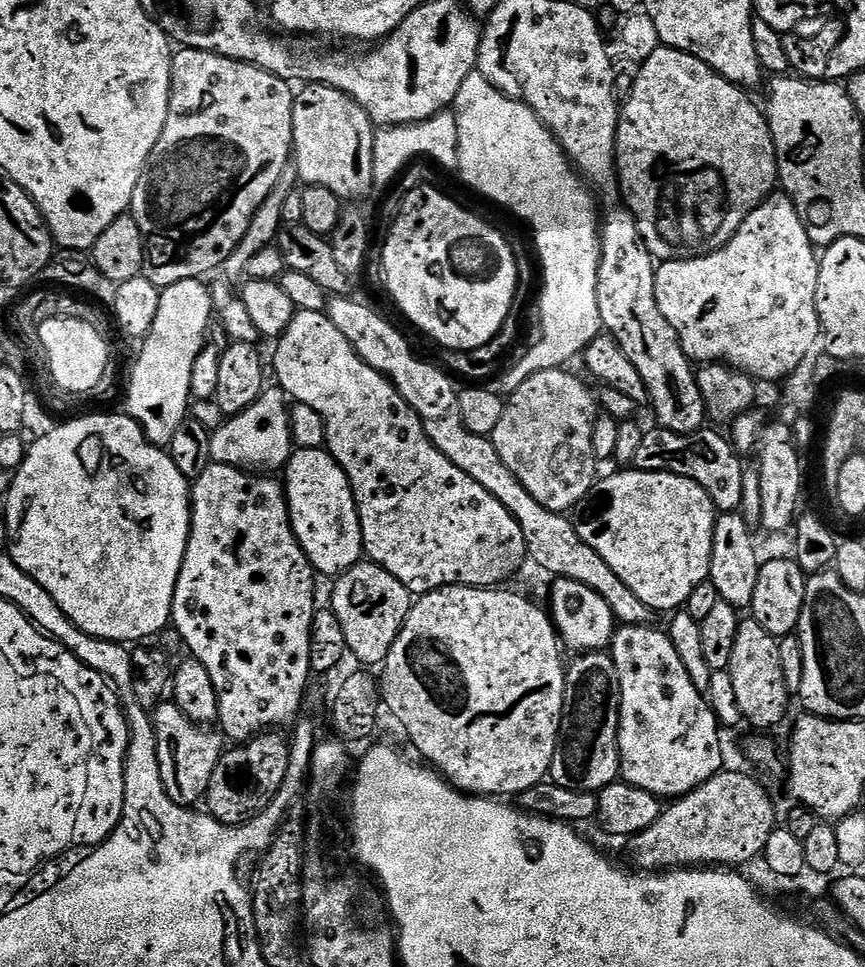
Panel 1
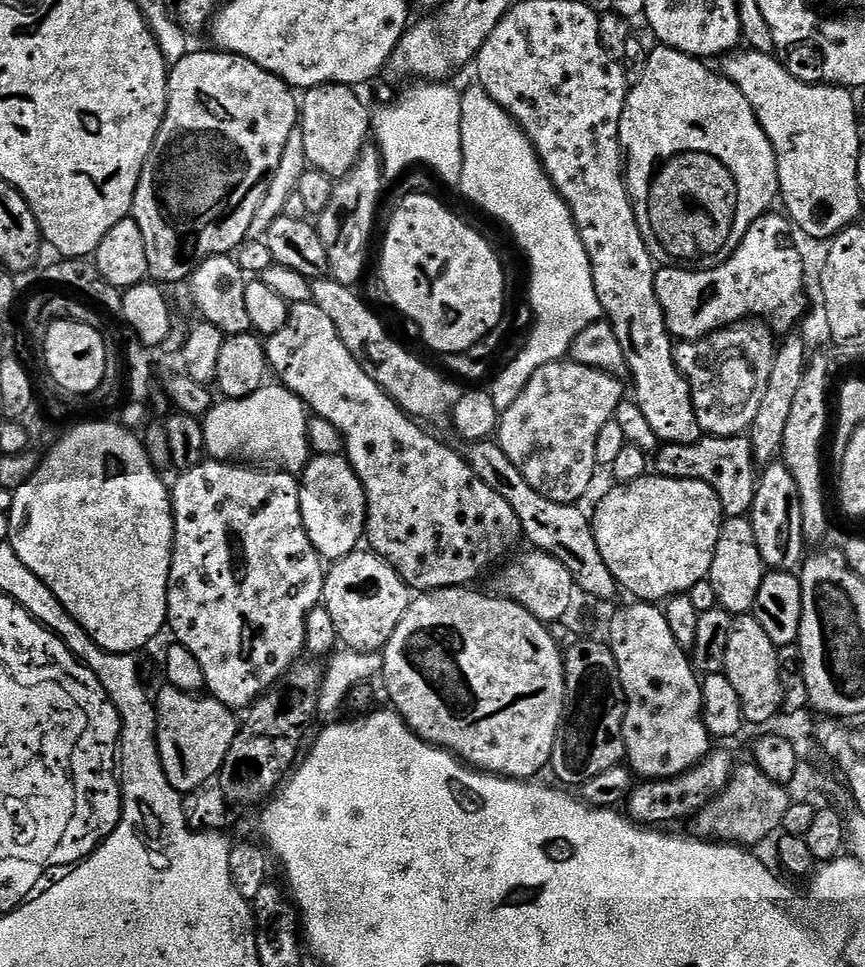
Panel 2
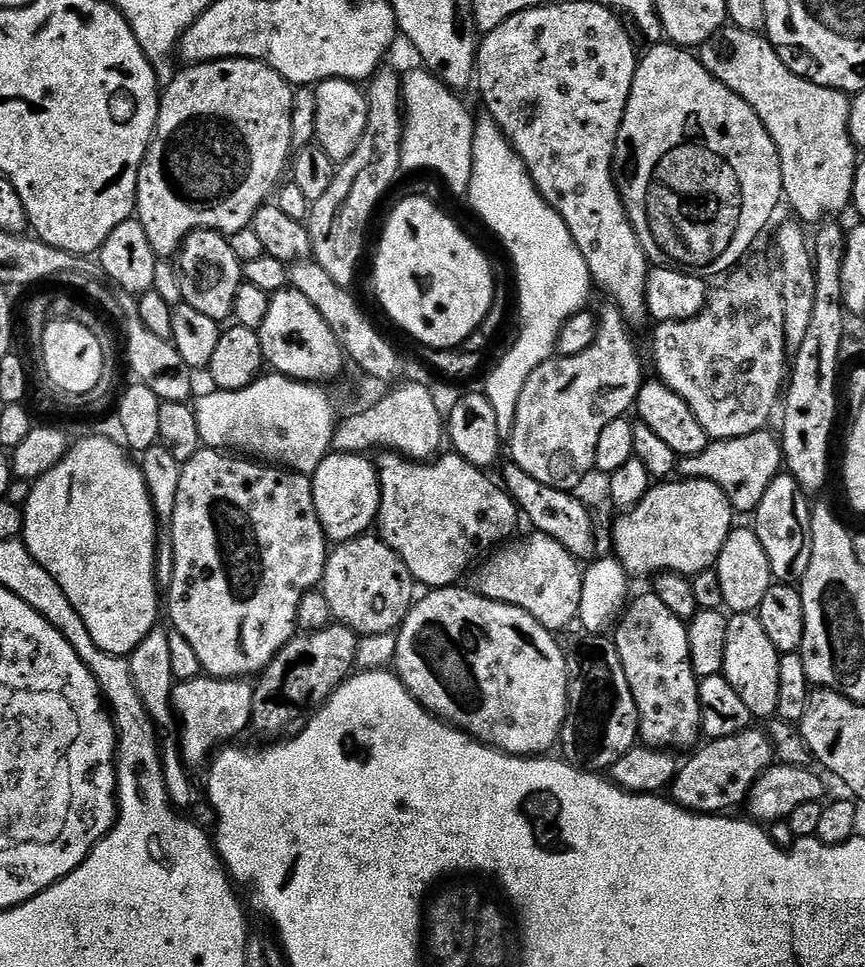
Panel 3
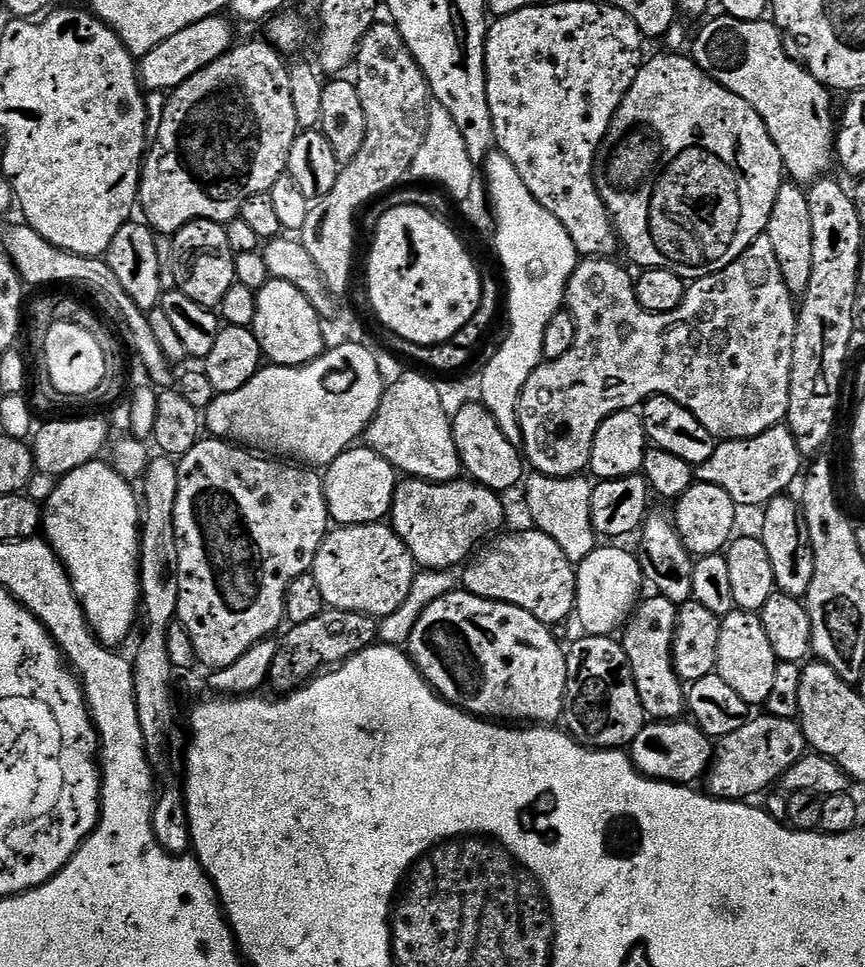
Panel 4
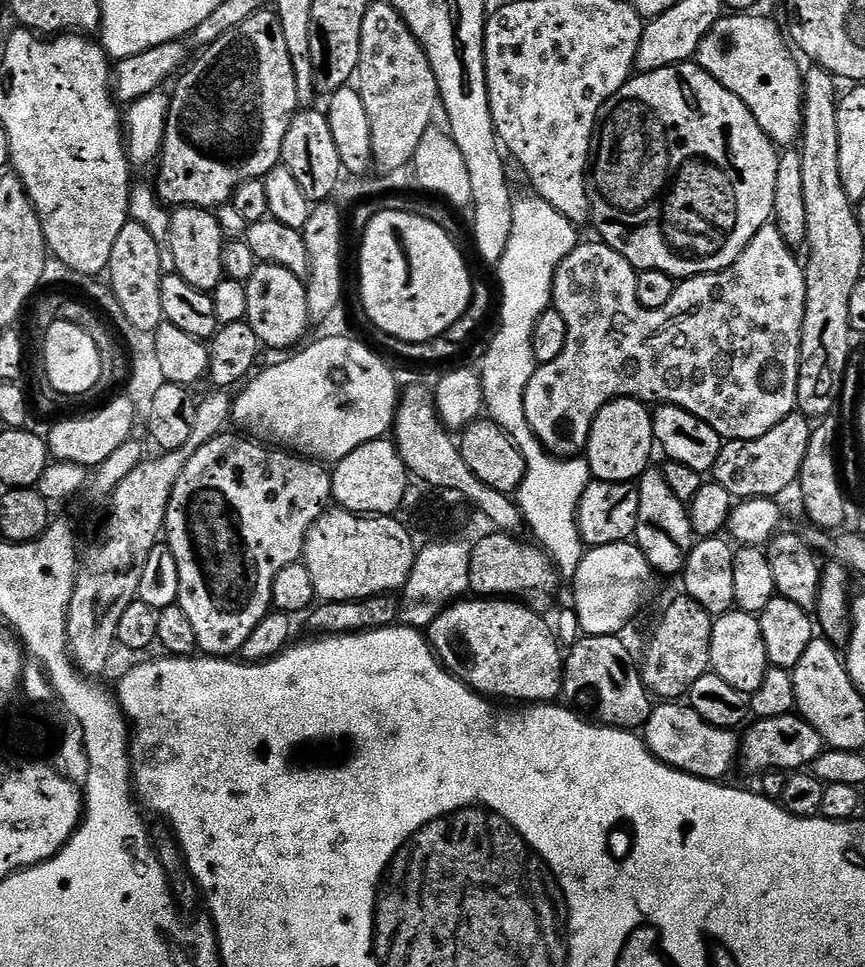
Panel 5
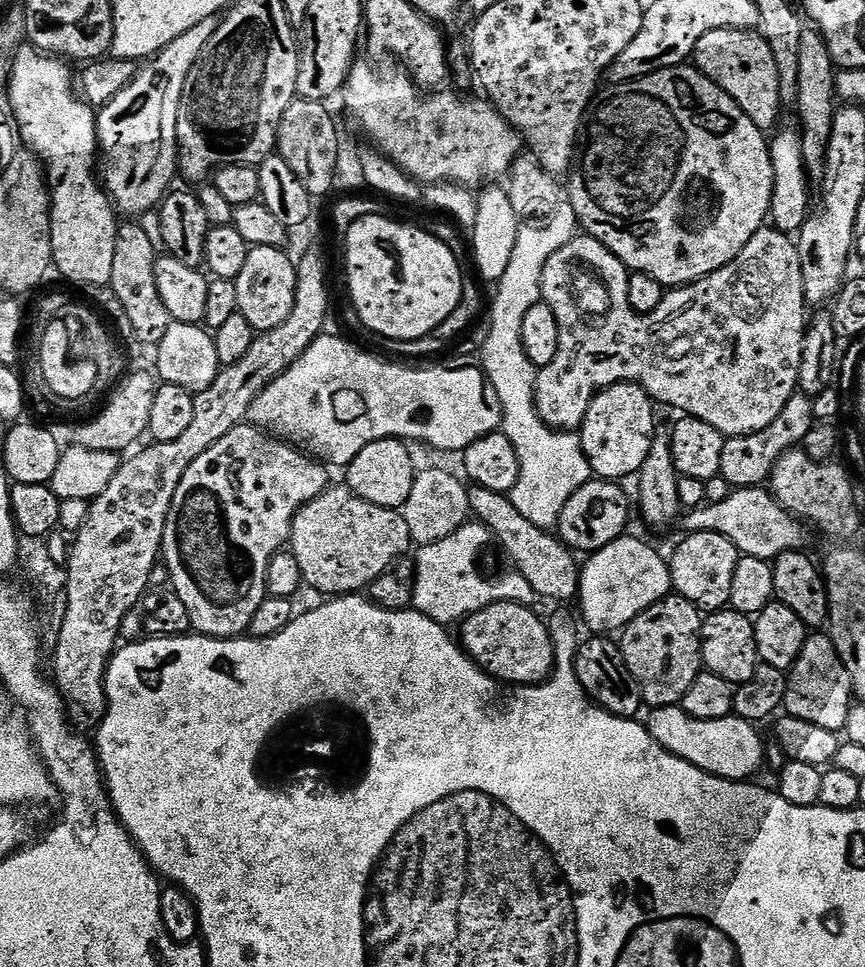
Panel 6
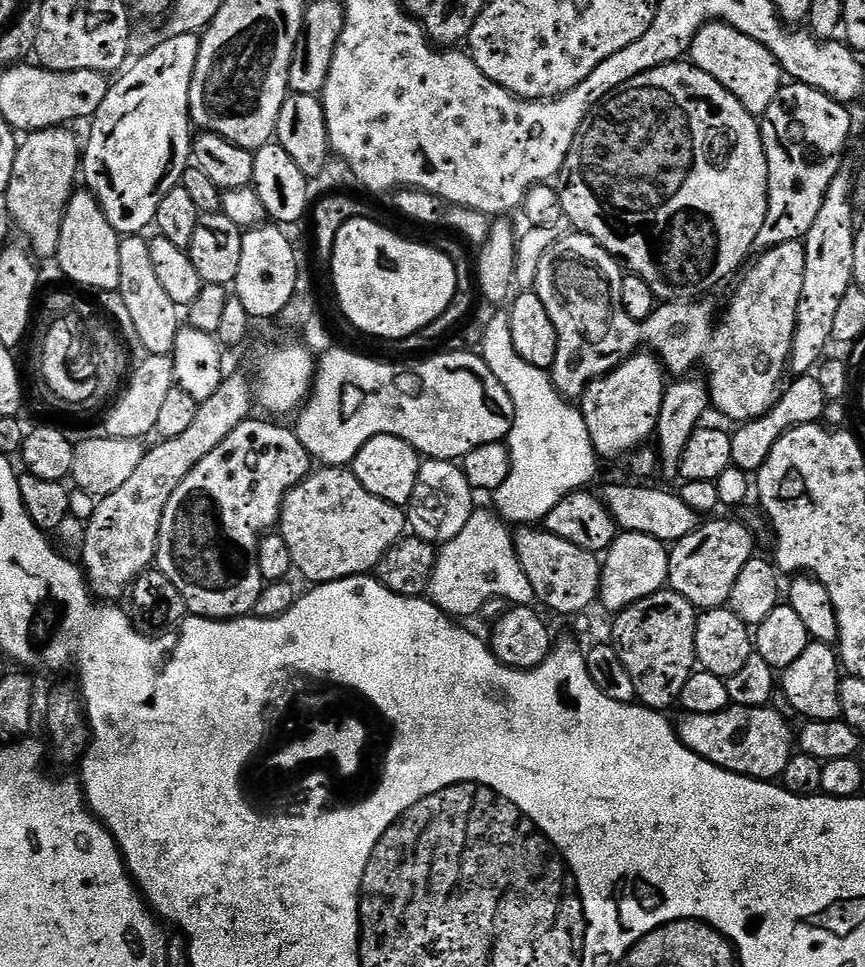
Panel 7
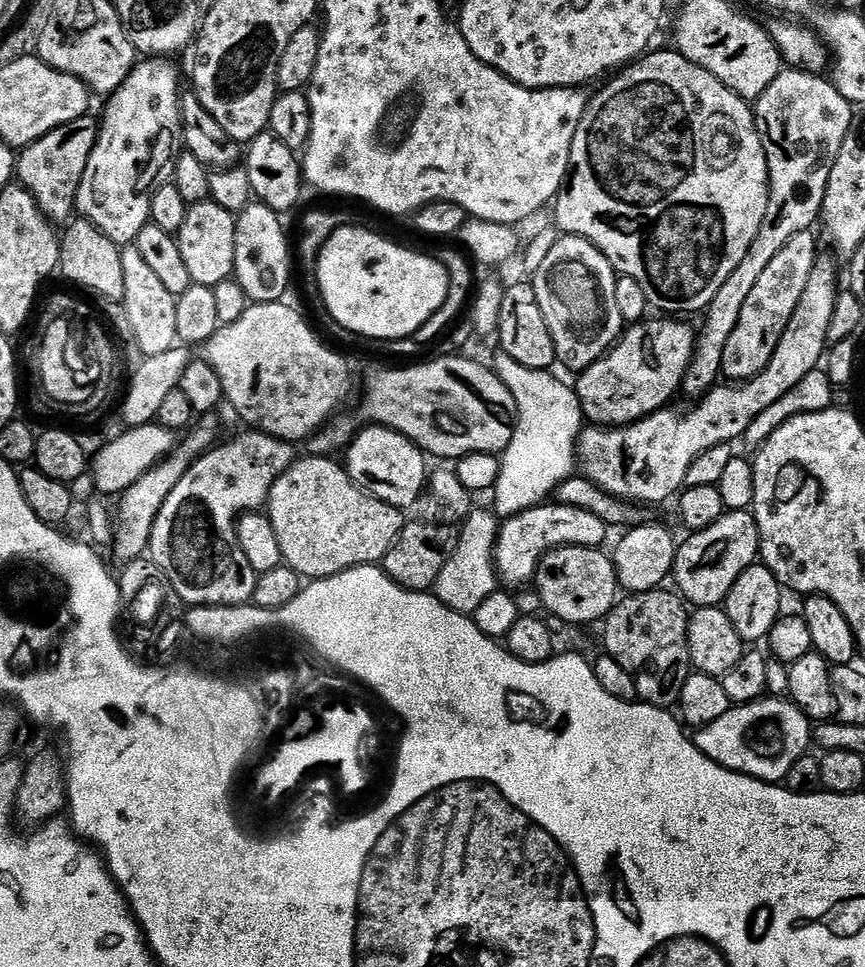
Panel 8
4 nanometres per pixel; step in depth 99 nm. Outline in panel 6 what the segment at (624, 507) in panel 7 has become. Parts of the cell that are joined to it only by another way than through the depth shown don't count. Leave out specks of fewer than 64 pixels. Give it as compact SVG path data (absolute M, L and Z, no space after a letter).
M767 487L737 488L729 491L722 502L708 502L698 508L685 511L682 516L684 532L713 532L730 538L741 556L774 562L787 552L807 549L813 533L805 521L795 517L776 501Z

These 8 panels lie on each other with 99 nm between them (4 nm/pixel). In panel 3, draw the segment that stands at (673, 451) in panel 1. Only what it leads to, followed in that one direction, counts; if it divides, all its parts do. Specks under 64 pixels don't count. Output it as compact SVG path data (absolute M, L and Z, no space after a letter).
M768 430L751 432L733 440L712 440L702 450L702 454L685 456L679 461L678 472L690 480L709 480L726 494L737 513L755 513L762 494L770 490L770 482L781 475L784 464L784 450L779 439L776 440Z

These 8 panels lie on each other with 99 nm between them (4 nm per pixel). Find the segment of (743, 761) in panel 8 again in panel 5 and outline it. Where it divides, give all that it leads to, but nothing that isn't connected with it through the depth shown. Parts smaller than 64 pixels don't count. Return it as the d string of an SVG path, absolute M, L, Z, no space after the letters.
M662 702L653 707L642 729L642 739L658 760L680 772L703 780L719 781L739 757L739 737L731 729L714 727L692 707L680 702Z

